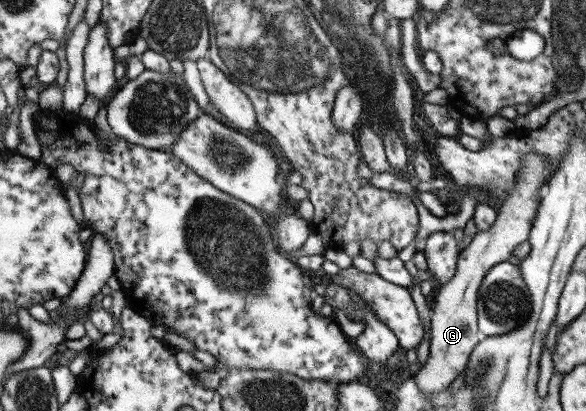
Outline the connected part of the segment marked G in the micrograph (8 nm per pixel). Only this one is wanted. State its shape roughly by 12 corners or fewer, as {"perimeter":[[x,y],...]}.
{"perimeter":[[524,156],[489,230],[460,252],[431,310],[420,392],[445,390],[482,337],[478,288],[529,240],[551,178]]}

